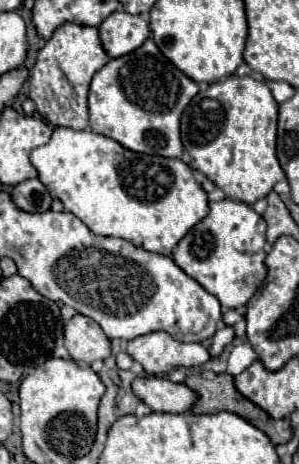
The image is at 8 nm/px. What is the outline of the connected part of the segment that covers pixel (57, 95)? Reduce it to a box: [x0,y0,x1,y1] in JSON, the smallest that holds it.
[29,23,109,129]

